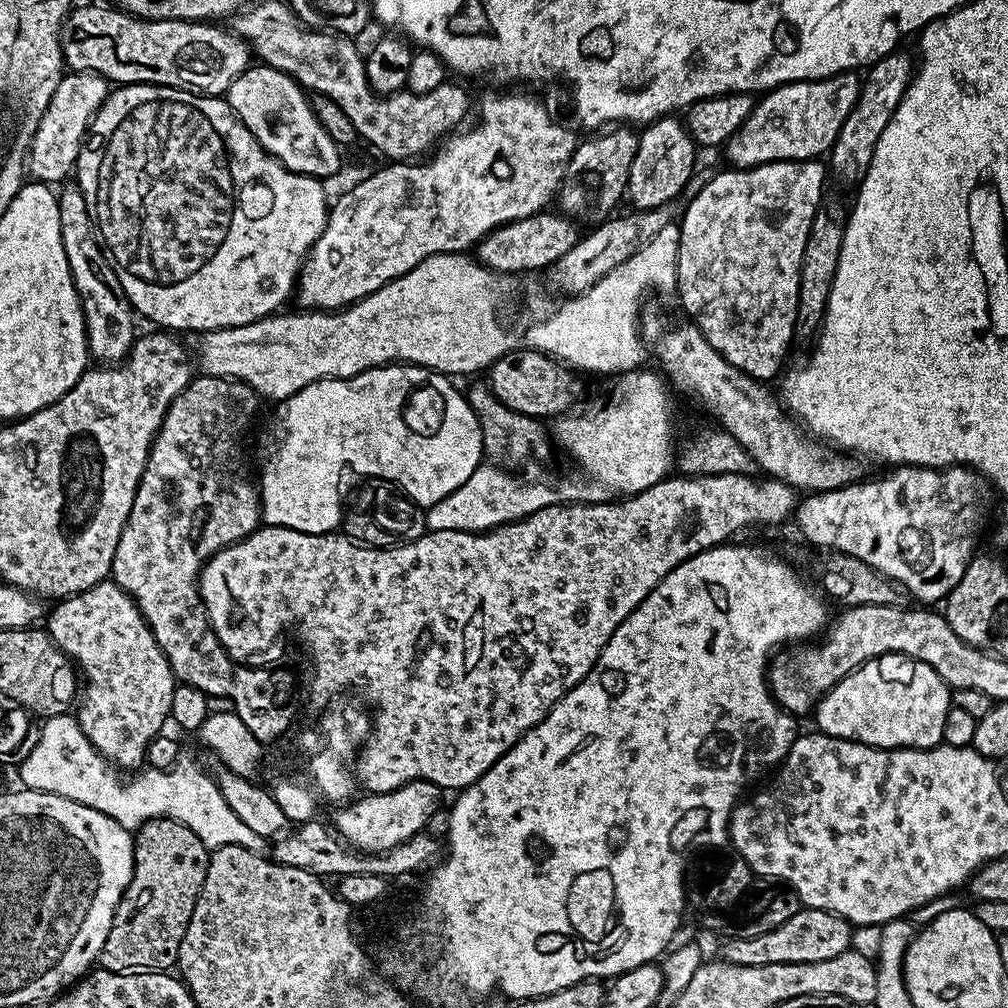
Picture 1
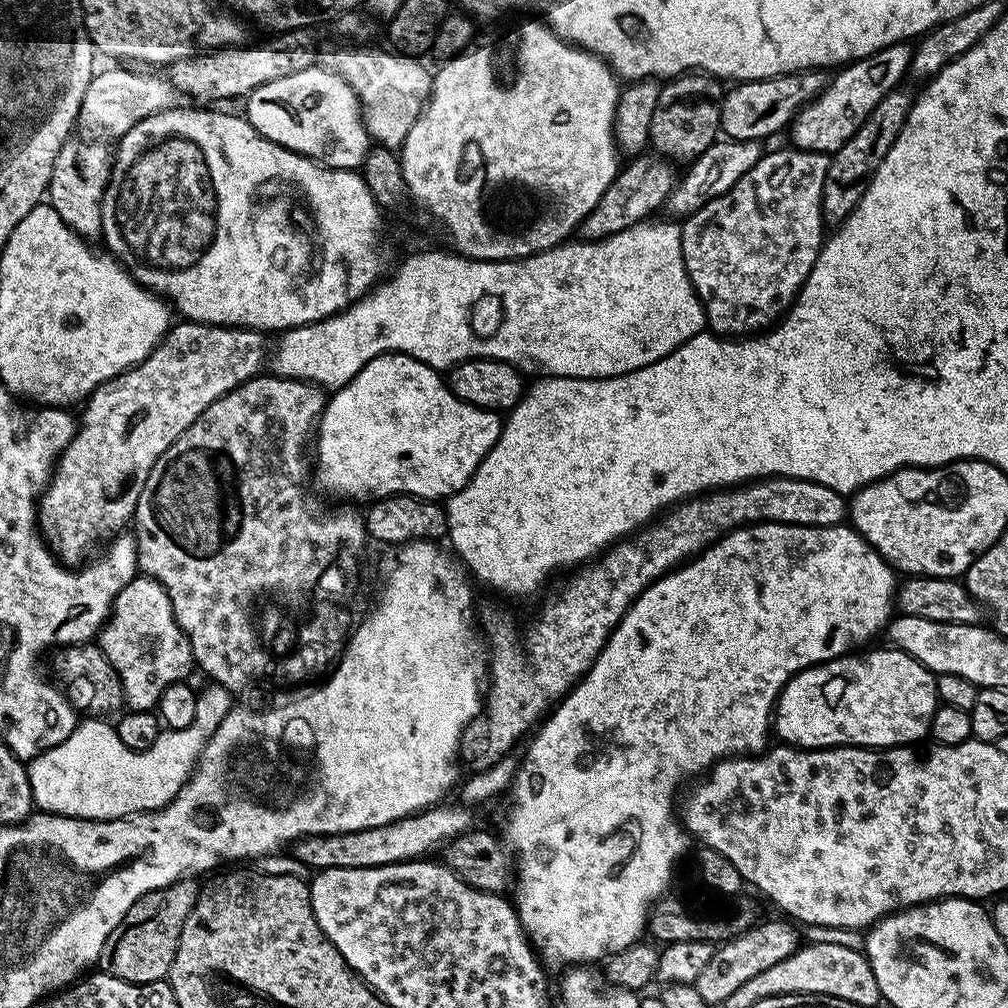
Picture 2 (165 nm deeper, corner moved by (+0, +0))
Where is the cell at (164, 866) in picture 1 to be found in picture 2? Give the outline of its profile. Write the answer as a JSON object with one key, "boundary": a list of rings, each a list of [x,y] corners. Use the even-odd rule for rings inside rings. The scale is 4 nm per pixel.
{"boundary":[[[185,878],[138,898],[134,906],[126,910],[122,922],[110,930],[110,938],[106,938],[100,951],[99,971],[131,984],[161,983],[174,962],[182,926],[186,918],[190,918],[190,910],[194,910],[201,887],[199,879]]]}

